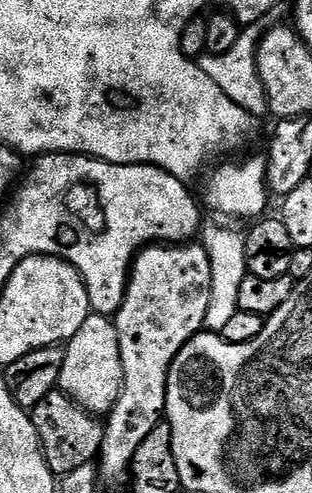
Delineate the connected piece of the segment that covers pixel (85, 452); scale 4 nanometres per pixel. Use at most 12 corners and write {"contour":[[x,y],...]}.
{"contour":[[57,389],[31,408],[53,475],[99,456],[104,423]]}

